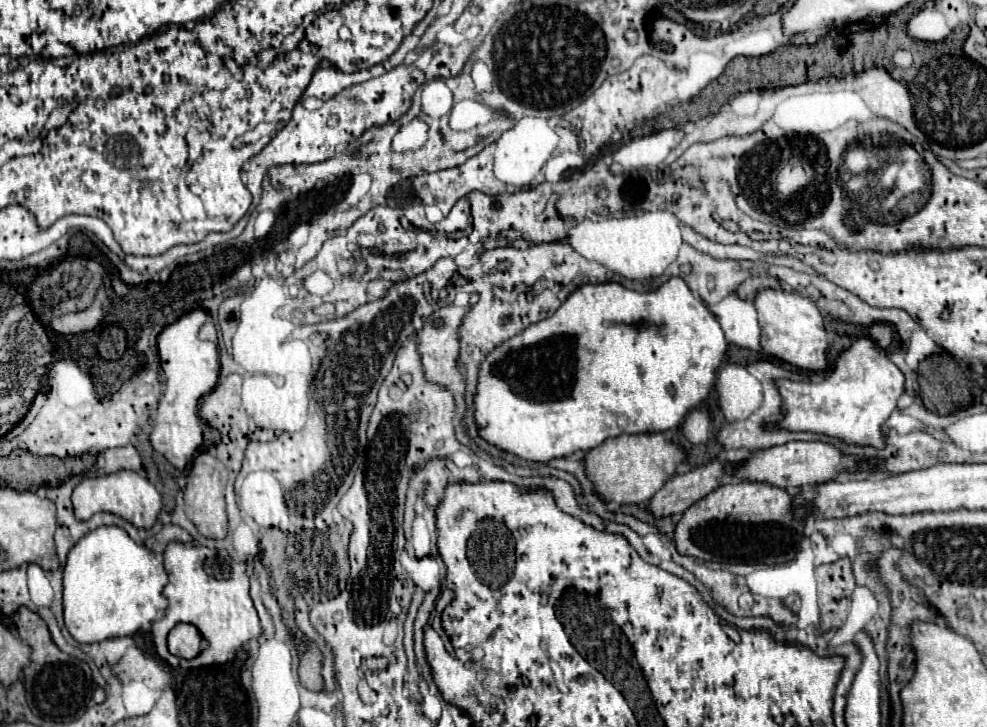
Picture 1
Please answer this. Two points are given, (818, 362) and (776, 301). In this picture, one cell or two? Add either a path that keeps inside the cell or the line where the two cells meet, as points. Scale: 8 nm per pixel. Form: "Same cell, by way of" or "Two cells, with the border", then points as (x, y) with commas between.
Same cell, by way of (803, 352), (795, 312)

